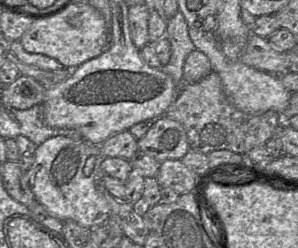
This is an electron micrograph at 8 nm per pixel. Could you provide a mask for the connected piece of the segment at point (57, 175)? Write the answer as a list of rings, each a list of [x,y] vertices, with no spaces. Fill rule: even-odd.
[[[54,136],[37,146],[35,160],[29,168],[29,186],[38,203],[61,221],[73,220],[78,224],[92,228],[103,223],[110,217],[110,207],[100,191],[98,181],[102,180],[101,163],[103,154],[100,145],[91,144],[85,140],[75,141],[65,136]]]

